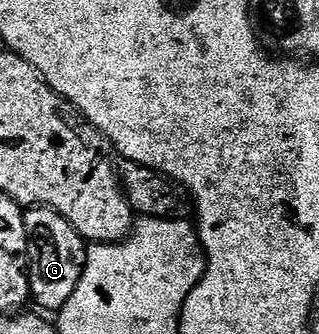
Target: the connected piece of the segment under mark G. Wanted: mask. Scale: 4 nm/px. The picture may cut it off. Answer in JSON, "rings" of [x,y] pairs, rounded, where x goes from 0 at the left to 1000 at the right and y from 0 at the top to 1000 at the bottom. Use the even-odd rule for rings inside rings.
{"rings":[[[97,620],[78,632],[78,695],[91,713],[91,880],[100,904],[116,904],[132,934],[188,934],[260,829],[270,719],[154,620]]]}

